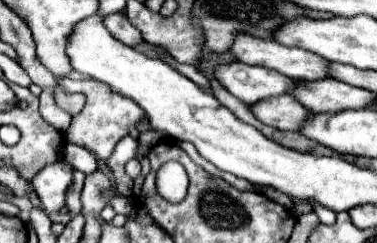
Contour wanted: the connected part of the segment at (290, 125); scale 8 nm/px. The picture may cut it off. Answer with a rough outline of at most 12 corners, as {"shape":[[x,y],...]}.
{"shape":[[290,95],[252,105],[256,119],[298,131],[312,115]]}

